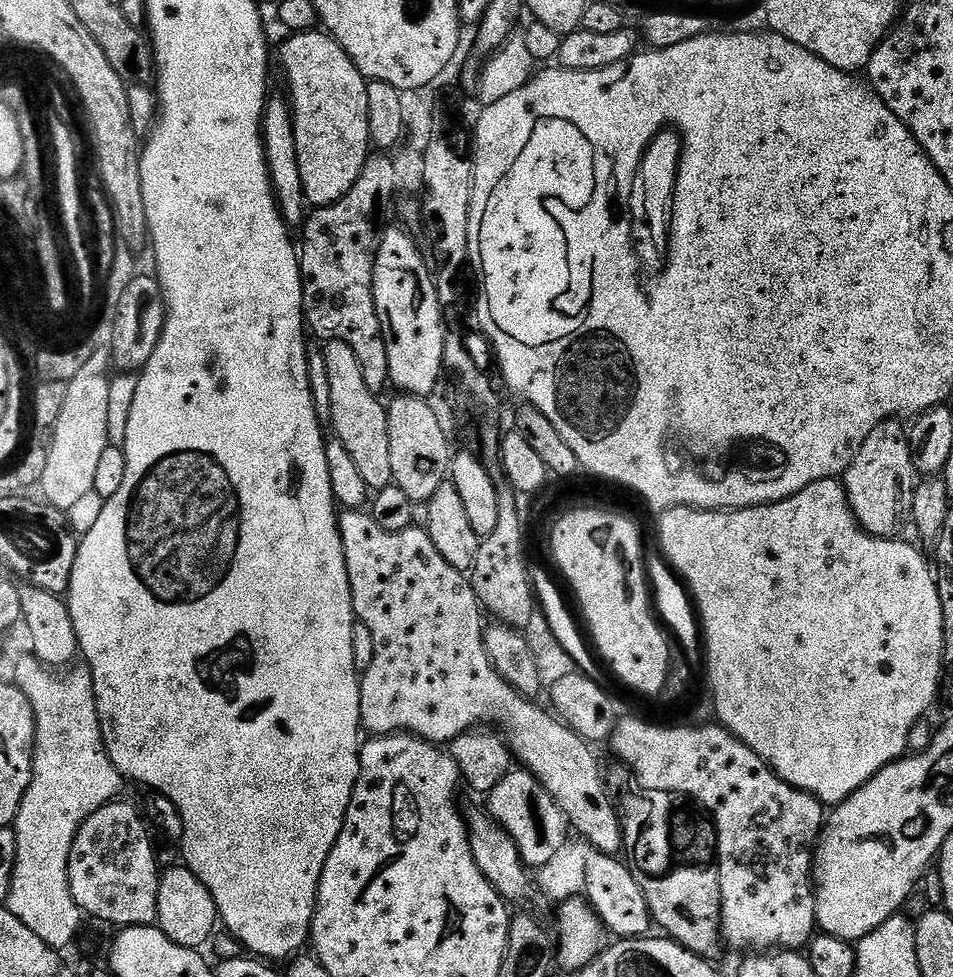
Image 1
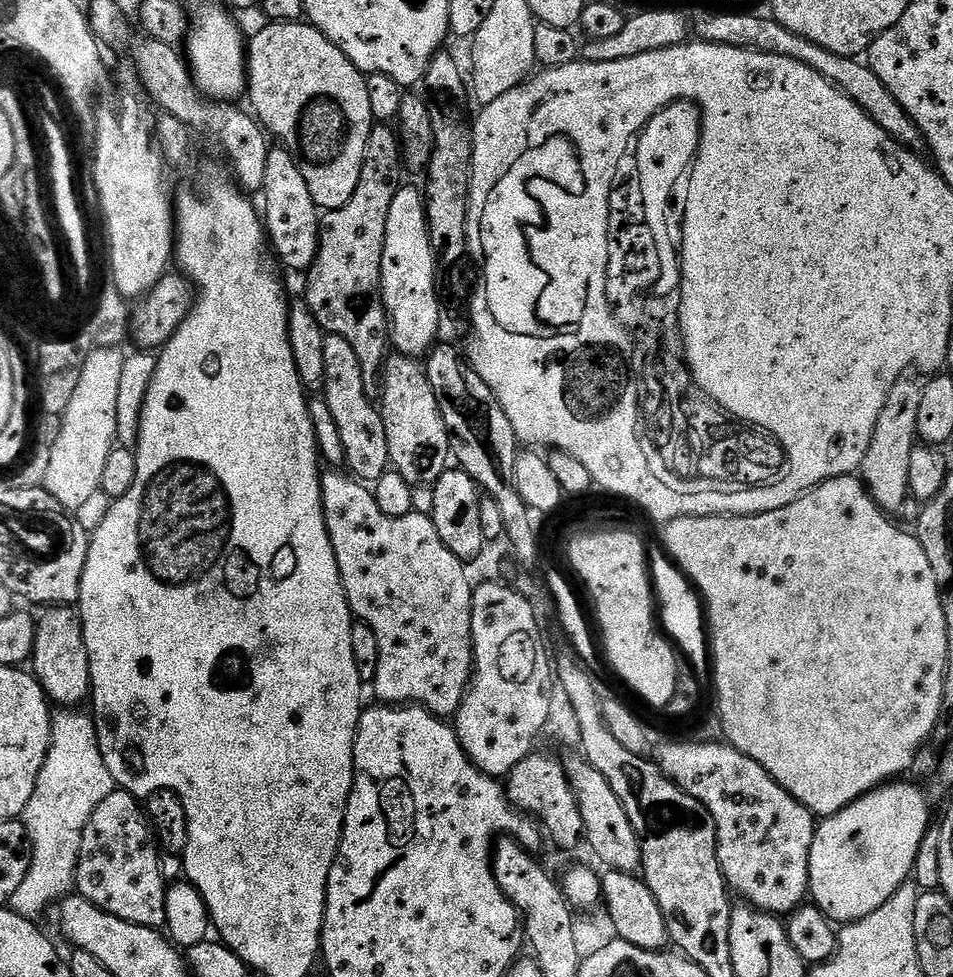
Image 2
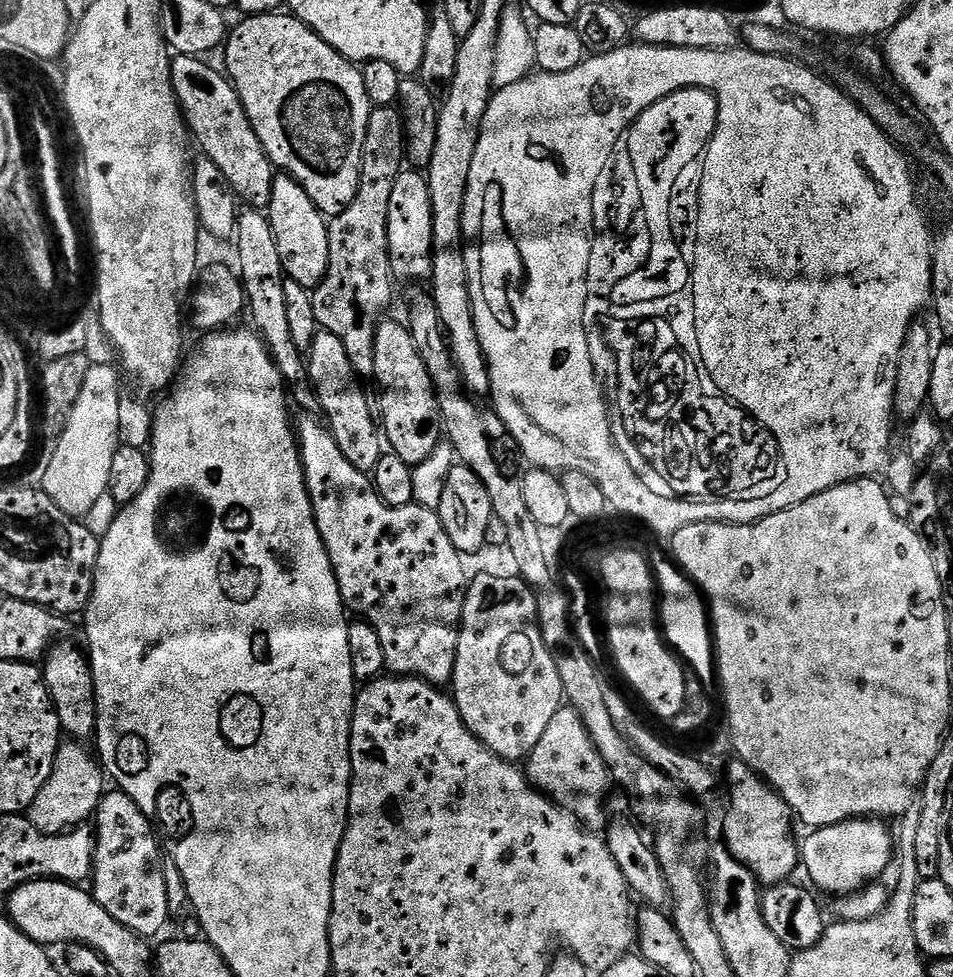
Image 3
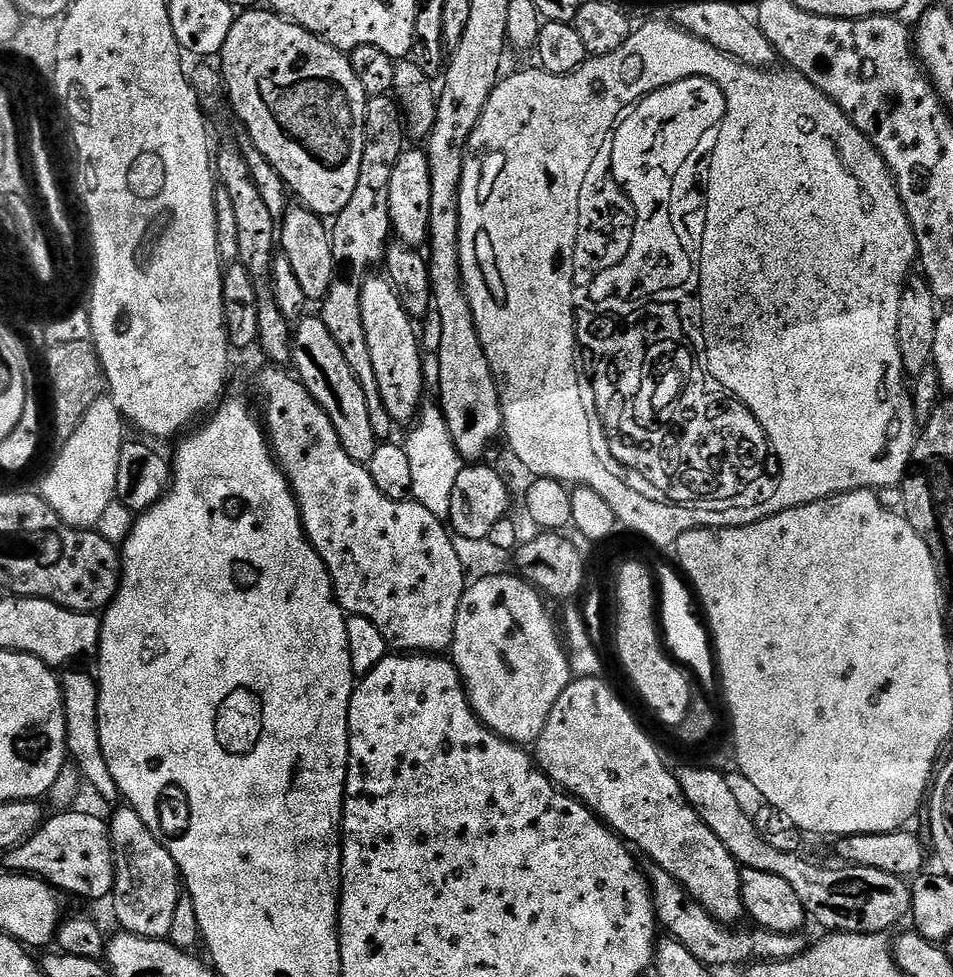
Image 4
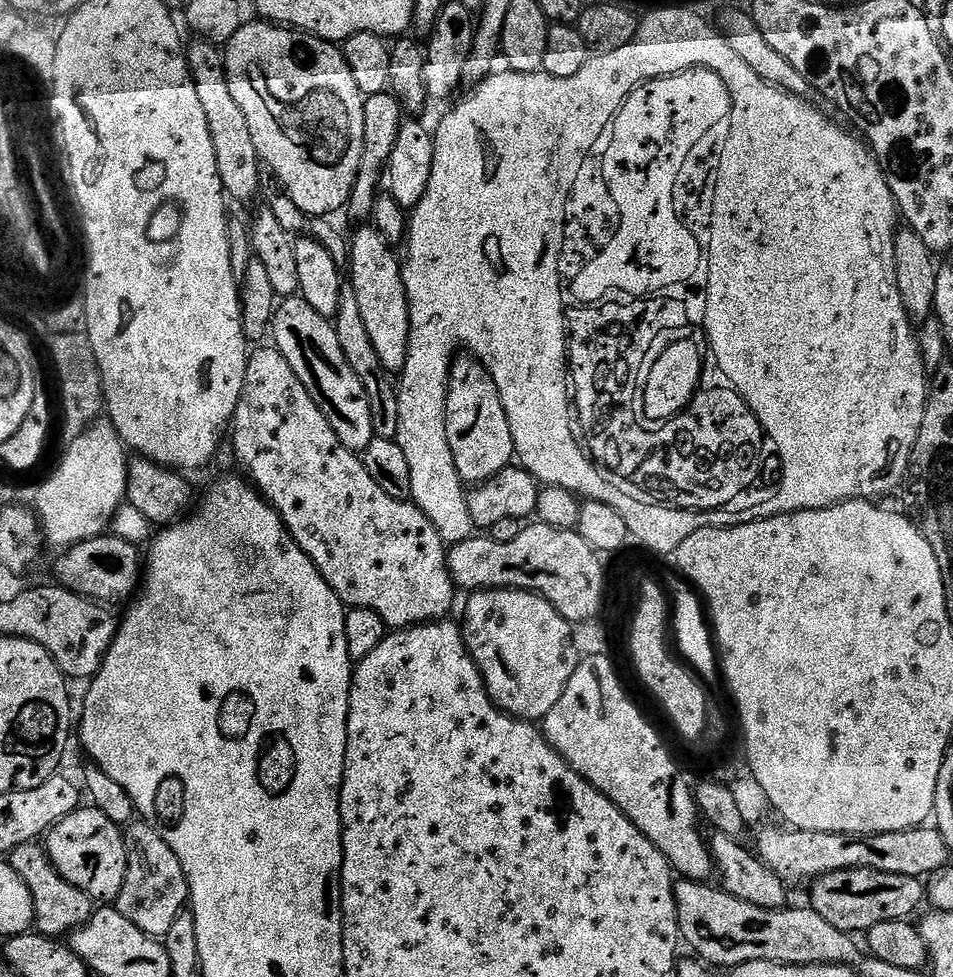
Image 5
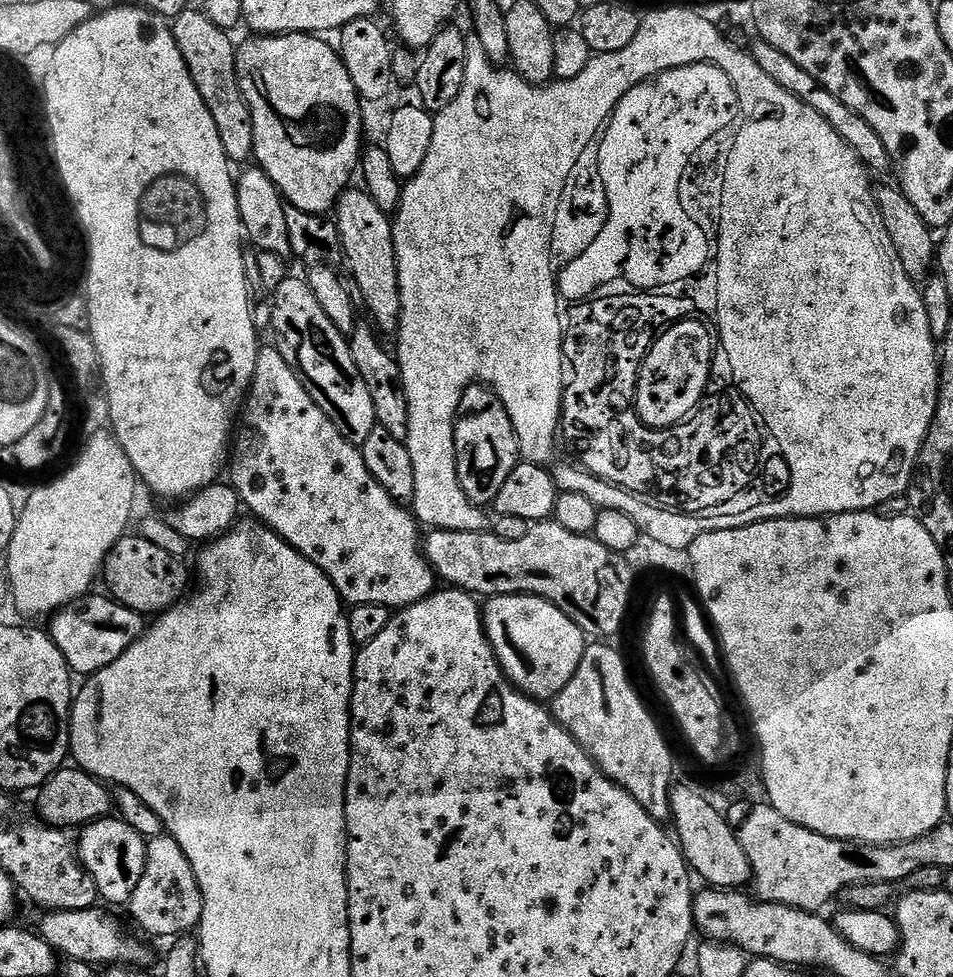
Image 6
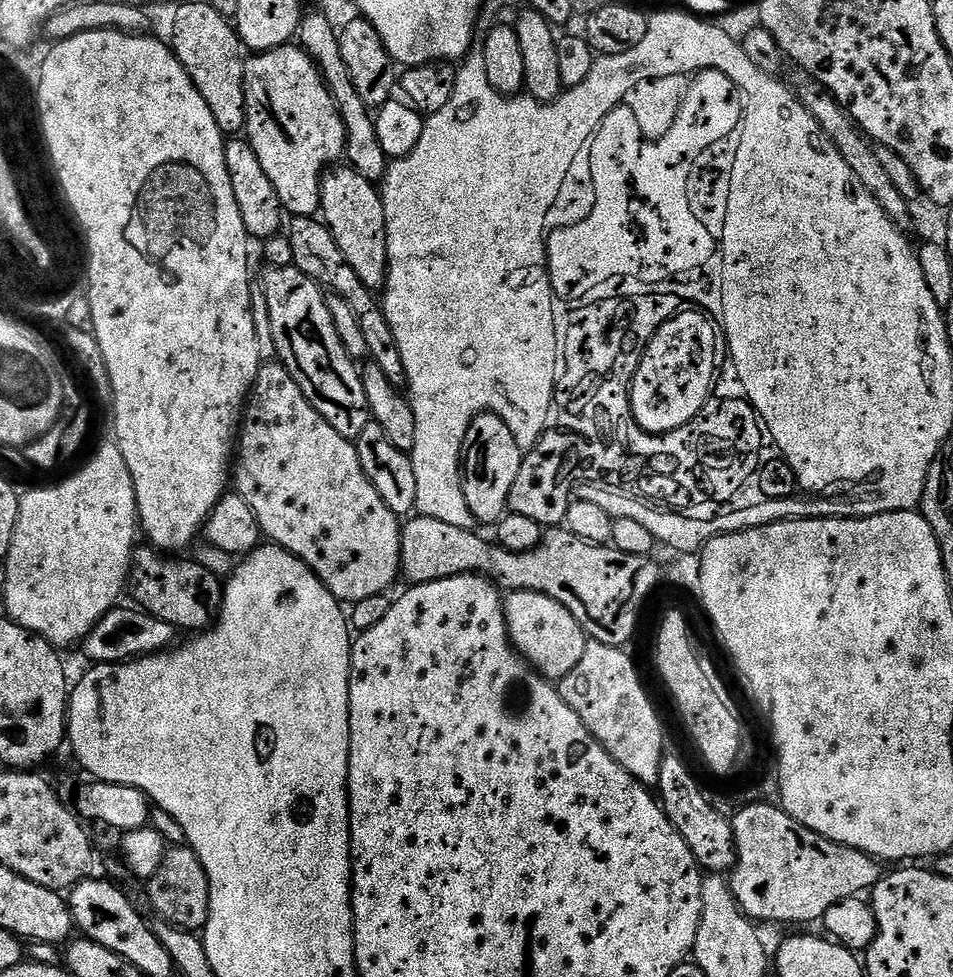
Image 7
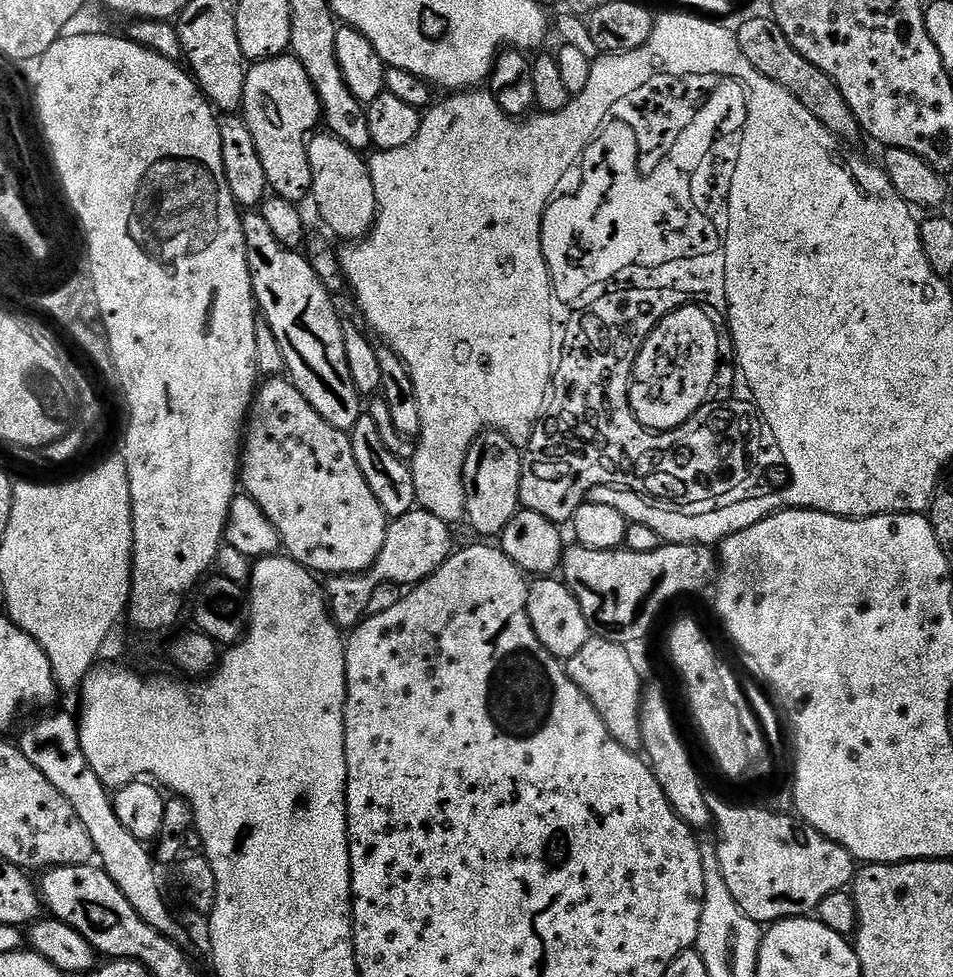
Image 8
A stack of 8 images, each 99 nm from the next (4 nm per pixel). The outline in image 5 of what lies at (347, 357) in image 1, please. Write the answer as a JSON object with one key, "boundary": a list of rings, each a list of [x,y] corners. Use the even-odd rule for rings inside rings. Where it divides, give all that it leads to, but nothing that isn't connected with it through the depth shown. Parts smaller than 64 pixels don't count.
{"boundary":[[[299,294],[290,296],[279,301],[272,318],[270,340],[282,358],[290,362],[294,374],[298,374],[298,382],[306,386],[318,410],[326,414],[326,422],[334,426],[334,434],[338,434],[342,446],[363,454],[374,439],[370,402],[362,382],[358,382],[358,374],[350,370],[350,362],[346,362],[346,354],[342,354],[342,345],[338,342],[333,321],[318,314],[318,310],[314,310],[314,306],[310,306],[310,302],[306,302]]]}

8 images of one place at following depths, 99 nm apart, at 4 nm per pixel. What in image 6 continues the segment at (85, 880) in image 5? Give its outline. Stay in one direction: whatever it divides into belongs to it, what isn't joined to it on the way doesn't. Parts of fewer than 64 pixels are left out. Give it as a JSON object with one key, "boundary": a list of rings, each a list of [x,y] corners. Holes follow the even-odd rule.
{"boundary":[[[105,818],[93,824],[85,824],[79,829],[78,835],[80,864],[94,880],[99,899],[105,905],[127,905],[138,882],[142,882],[142,870],[146,870],[146,838],[138,834],[134,826],[119,818]]]}

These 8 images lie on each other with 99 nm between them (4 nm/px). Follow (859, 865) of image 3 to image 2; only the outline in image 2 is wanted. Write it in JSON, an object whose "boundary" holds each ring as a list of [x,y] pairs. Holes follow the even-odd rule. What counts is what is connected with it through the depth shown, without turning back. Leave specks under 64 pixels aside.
{"boundary":[[[904,782],[881,784],[846,805],[842,811],[823,817],[817,823],[814,842],[810,846],[808,891],[811,903],[822,909],[829,921],[840,920],[841,925],[847,925],[862,920],[890,901],[903,884],[909,883],[912,867],[918,858],[918,846],[922,846],[930,831],[931,824],[928,823],[932,820],[932,804],[918,785],[900,783]]]}

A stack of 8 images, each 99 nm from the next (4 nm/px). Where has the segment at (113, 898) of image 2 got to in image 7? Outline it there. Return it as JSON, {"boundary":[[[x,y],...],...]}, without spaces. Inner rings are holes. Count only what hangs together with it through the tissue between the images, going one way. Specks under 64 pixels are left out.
{"boundary":[[[172,846],[164,853],[162,866],[147,881],[148,900],[152,903],[155,915],[159,919],[170,922],[176,928],[184,928],[188,932],[203,929],[208,921],[210,910],[210,882],[206,878],[206,870],[194,854],[194,850],[187,846]]]}

